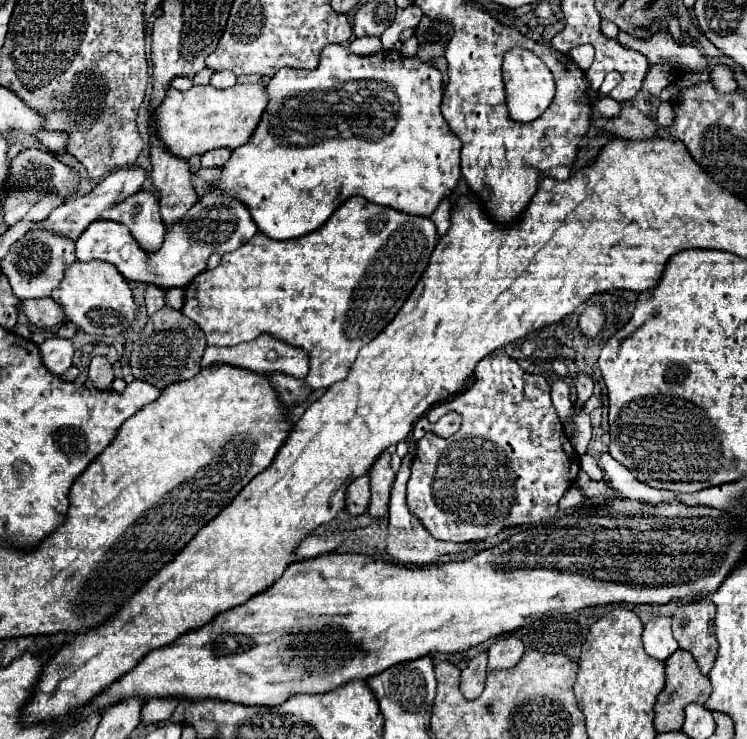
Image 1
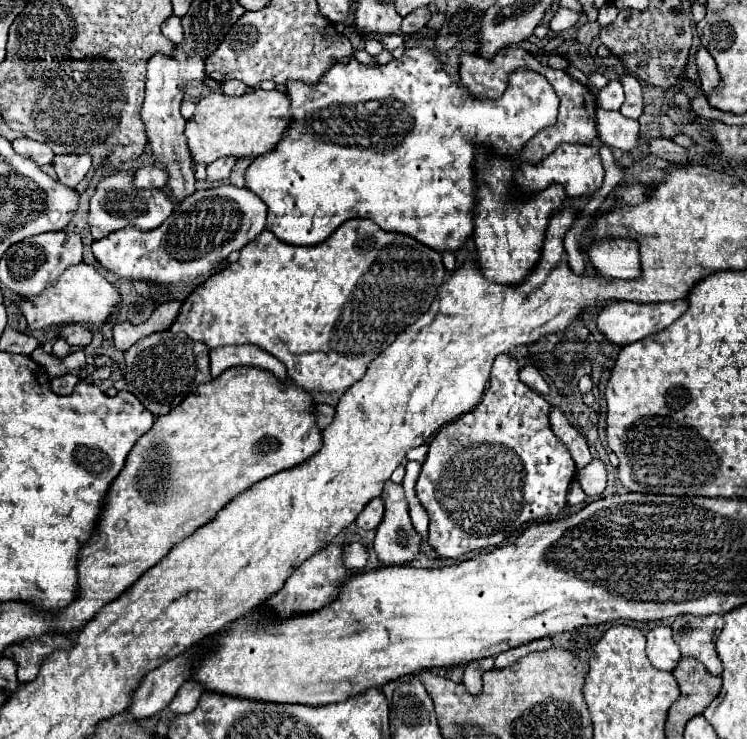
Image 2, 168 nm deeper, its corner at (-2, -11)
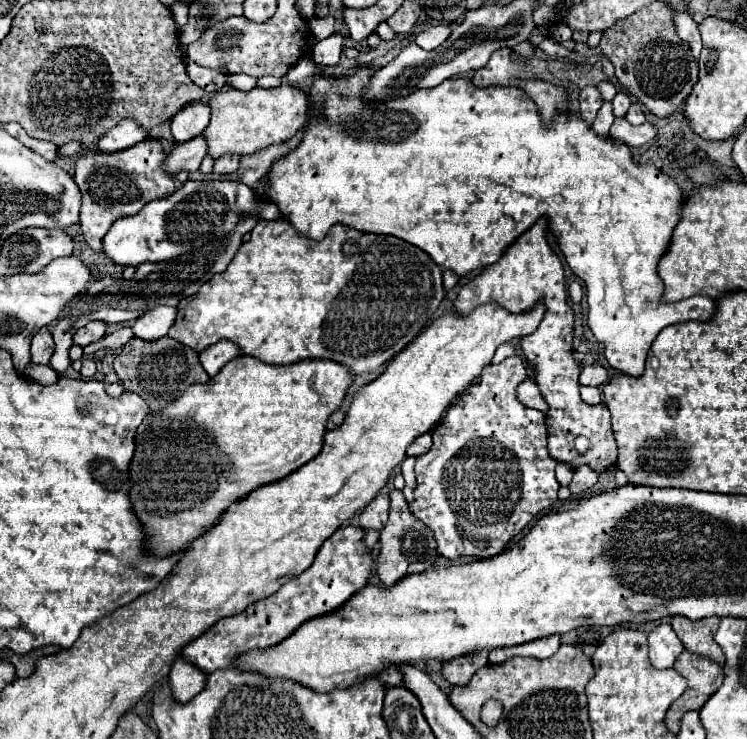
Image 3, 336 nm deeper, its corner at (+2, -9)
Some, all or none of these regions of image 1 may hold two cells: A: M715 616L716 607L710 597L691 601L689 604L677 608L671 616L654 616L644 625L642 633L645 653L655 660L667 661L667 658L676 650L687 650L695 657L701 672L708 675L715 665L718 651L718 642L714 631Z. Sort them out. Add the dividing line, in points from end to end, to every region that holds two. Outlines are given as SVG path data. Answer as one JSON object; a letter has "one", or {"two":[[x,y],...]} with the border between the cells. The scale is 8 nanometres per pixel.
{"A":{"two":[[670,616],[671,632],[680,648]]}}

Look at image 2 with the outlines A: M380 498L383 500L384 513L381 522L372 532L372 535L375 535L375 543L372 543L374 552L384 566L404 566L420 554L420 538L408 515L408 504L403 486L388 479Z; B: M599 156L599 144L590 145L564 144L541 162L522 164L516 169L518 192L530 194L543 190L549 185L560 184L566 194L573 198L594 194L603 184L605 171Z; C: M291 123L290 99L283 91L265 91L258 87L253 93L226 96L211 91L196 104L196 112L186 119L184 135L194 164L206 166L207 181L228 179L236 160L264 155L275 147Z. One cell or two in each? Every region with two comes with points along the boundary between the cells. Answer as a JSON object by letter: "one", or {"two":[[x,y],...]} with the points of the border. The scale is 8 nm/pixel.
{"A":"one","B":"one","C":{"two":[[236,159],[231,156],[221,156],[206,166]]}}

